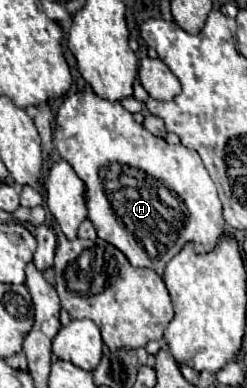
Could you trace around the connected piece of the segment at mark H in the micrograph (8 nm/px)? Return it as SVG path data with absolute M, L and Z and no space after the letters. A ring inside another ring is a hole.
M80 91L66 97L56 115L54 145L60 157L70 163L88 187L88 219L92 221L98 237L118 247L134 267L150 267L162 275L166 263L186 243L194 243L196 253L208 253L222 239L226 223L222 217L222 203L200 155L184 145L168 145L162 137L154 137L136 123L132 113L120 103L110 103L92 91Z

